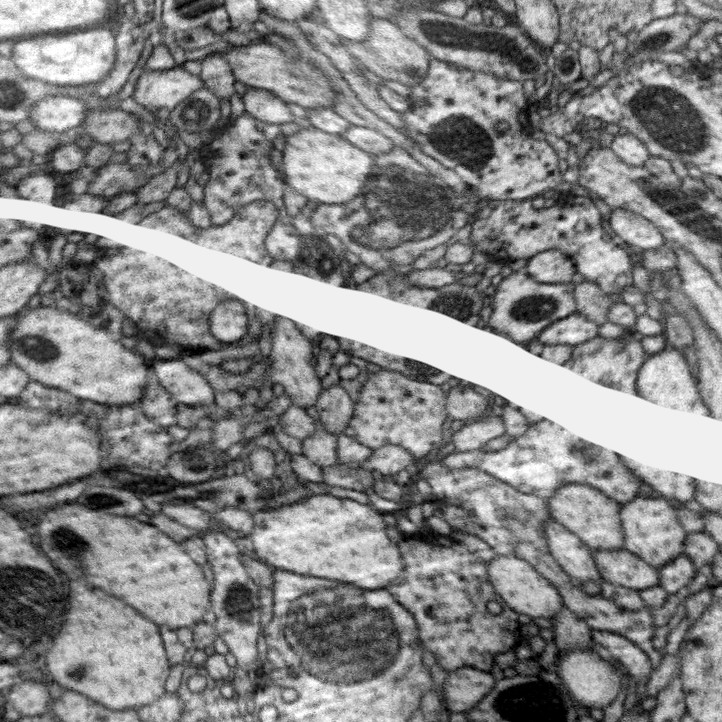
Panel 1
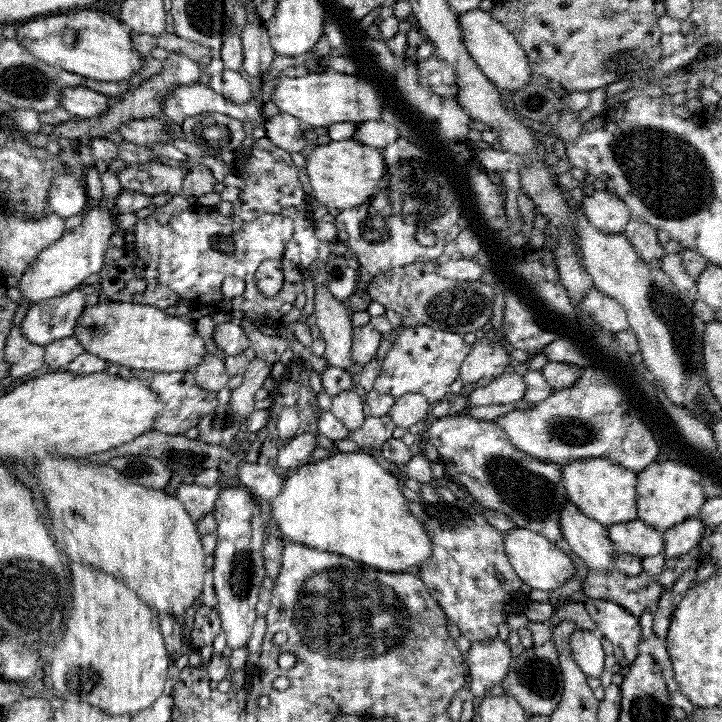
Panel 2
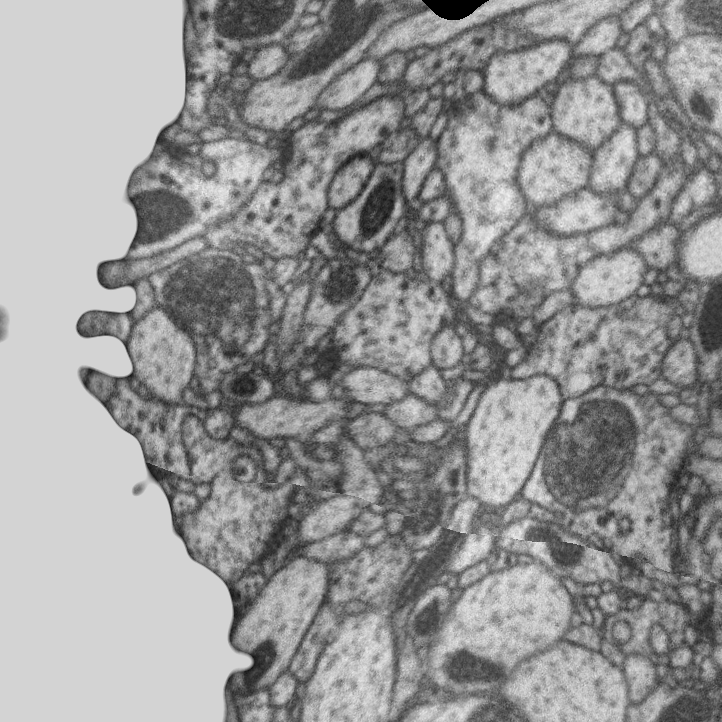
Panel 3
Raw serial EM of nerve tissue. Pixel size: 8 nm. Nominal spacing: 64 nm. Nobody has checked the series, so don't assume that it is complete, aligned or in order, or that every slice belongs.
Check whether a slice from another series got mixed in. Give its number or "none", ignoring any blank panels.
none

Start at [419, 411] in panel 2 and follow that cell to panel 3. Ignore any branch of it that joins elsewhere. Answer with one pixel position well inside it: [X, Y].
[447, 349]

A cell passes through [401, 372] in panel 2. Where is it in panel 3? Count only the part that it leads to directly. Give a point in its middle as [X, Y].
[389, 330]

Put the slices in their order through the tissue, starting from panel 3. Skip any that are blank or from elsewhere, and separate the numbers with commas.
3, 1, 2

